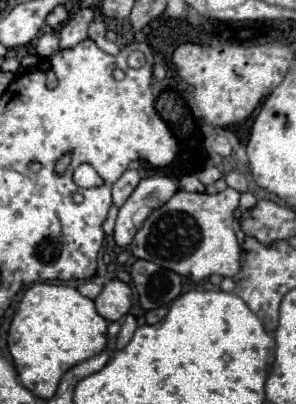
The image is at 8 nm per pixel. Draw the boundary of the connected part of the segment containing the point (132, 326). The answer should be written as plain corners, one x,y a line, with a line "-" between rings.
128,314
121,325
121,330
118,334
116,349
123,349
132,339
137,328
137,319

